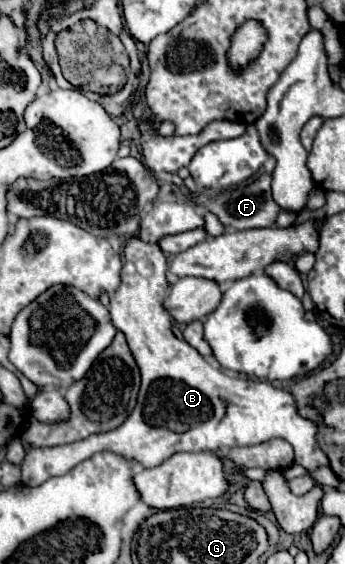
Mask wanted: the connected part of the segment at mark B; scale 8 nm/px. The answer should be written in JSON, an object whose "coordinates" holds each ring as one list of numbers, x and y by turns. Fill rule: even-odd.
{"coordinates":[[136,236,126,242,124,258,122,284,110,298,108,310,112,324,126,334,134,360,142,370,138,404,126,422,110,432,92,434,90,438,64,446,28,450,22,482,28,486,42,484,48,478,66,474,82,460,104,450,122,454,124,458,138,460,142,466,152,468,176,452,214,452,220,448,262,444,272,438,284,438,292,444,294,464,300,464,306,470,326,466,328,458,316,442,318,424,298,414,296,400,288,388,276,388,270,382,256,382,244,376,222,374,222,370,210,366,188,342,182,342,172,334,172,318,162,306,162,300,168,294,168,262,160,246],[176,422,190,422,190,428,174,432,172,424]]}

